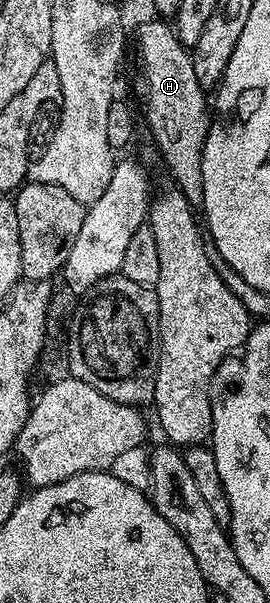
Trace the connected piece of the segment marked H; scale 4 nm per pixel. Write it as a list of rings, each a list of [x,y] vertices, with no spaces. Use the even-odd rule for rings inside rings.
[[[153,17],[150,23],[145,23],[137,31],[137,55],[141,58],[141,91],[145,94],[145,115],[149,118],[149,127],[153,130],[153,139],[157,142],[158,147],[161,149],[161,157],[169,166],[170,171],[173,173],[174,179],[177,181],[175,184],[176,190],[187,197],[187,201],[194,209],[204,208],[203,203],[203,145],[207,141],[207,133],[209,132],[209,125],[211,122],[211,107],[205,104],[205,95],[207,95],[206,88],[199,85],[199,77],[195,77],[195,65],[193,64],[193,57],[190,48],[184,47],[179,41],[176,30],[172,26],[169,27],[168,22],[162,21],[160,18]]]

